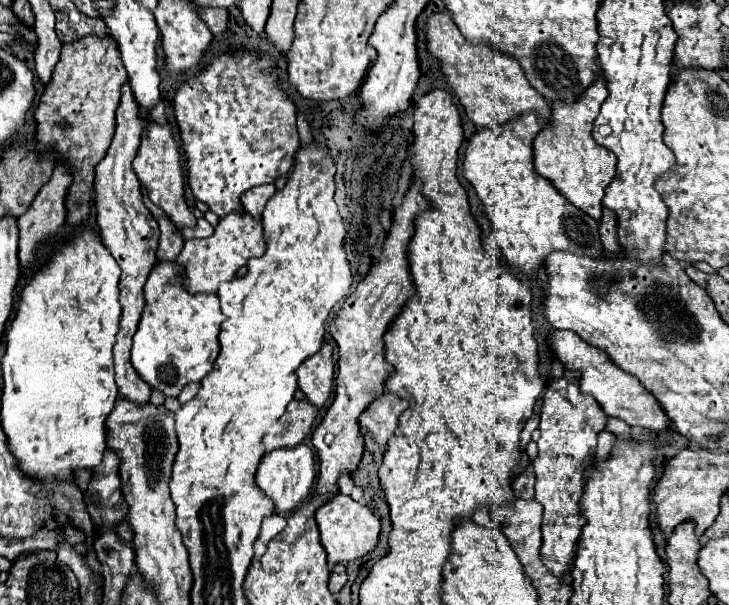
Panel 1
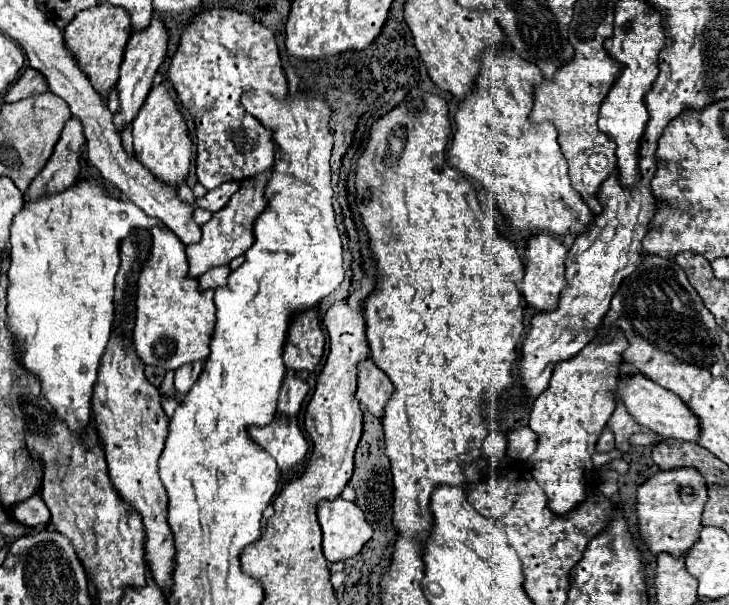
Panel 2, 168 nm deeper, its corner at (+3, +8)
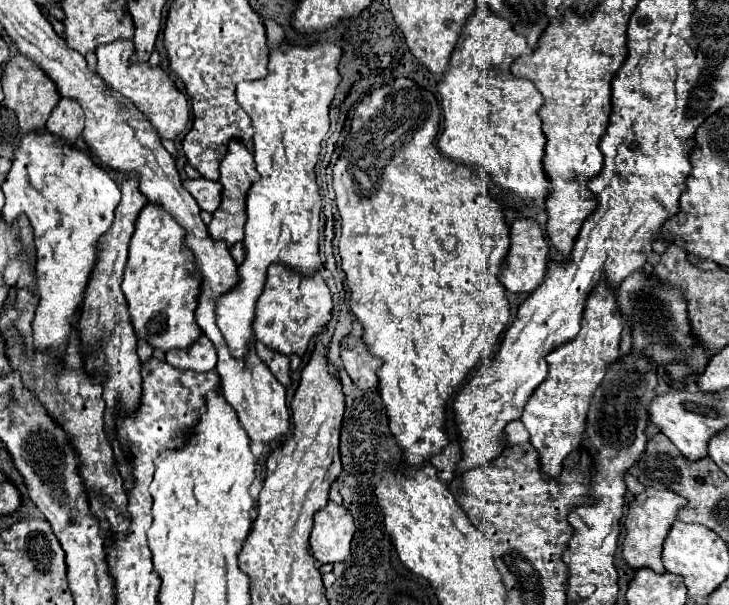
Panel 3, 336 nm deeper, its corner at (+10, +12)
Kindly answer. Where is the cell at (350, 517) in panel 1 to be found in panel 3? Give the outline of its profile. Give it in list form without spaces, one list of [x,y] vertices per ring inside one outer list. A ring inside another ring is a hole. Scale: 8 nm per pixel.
[[[327,502],[325,508],[321,508],[317,514],[315,514],[315,524],[313,524],[313,532],[311,532],[311,552],[315,556],[315,560],[319,564],[325,564],[325,562],[343,562],[349,552],[351,552],[351,540],[353,540],[353,534],[355,534],[355,522],[353,522],[353,516],[349,514],[347,508],[335,504],[335,502]]]

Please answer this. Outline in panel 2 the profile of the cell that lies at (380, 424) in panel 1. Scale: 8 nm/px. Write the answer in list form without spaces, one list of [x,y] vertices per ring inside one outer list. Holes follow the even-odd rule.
[[[366,358],[358,364],[358,390],[356,398],[360,404],[370,410],[374,416],[384,414],[384,406],[394,392],[394,384],[390,378],[372,362],[372,358]]]

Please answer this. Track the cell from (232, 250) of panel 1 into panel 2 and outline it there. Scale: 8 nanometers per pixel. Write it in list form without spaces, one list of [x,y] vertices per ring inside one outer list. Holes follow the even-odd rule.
[[[262,172],[260,176],[244,178],[240,184],[240,190],[230,198],[230,202],[220,212],[216,212],[208,224],[202,226],[202,240],[186,248],[188,262],[190,262],[190,276],[198,278],[200,274],[204,274],[214,266],[228,264],[232,258],[242,256],[254,244],[254,232],[252,232],[254,220],[266,206],[266,200],[264,200],[266,178],[268,178],[268,172]]]

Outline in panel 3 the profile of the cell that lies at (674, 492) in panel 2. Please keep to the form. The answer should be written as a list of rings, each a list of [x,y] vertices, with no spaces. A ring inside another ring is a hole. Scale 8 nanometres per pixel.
[[[645,488],[629,506],[629,514],[625,518],[625,540],[623,540],[623,558],[631,568],[653,568],[655,572],[665,572],[663,568],[663,540],[671,530],[673,522],[681,508],[687,506],[687,500],[673,490],[653,490]]]

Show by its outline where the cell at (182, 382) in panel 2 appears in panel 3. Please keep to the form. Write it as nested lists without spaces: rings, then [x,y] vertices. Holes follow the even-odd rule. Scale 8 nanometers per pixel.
[[[203,334],[193,348],[187,348],[185,352],[167,352],[167,362],[173,368],[179,370],[193,370],[193,372],[209,372],[215,368],[217,352],[213,342]]]

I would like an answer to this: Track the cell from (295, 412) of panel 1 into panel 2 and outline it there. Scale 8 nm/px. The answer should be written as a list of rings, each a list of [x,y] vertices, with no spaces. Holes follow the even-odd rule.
[[[286,370],[284,376],[286,376],[284,386],[282,386],[280,396],[278,396],[278,410],[282,414],[296,416],[306,394],[308,394],[308,384],[304,380],[300,380],[294,370]]]

